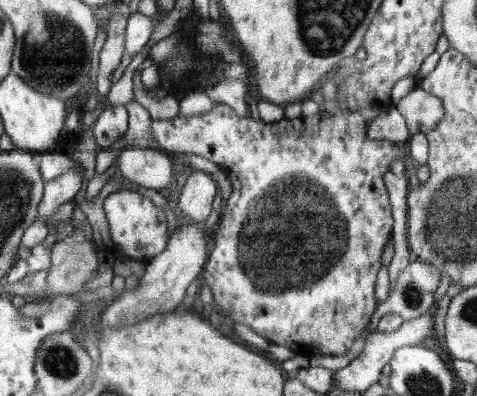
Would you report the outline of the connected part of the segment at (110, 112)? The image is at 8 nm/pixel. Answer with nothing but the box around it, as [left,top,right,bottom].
[91,107,129,151]

